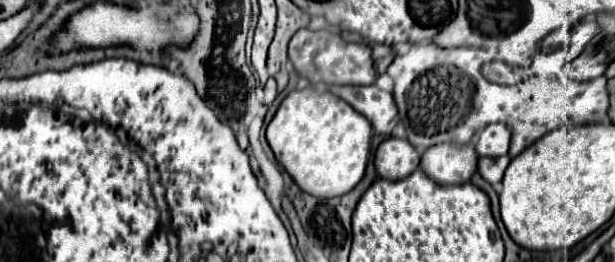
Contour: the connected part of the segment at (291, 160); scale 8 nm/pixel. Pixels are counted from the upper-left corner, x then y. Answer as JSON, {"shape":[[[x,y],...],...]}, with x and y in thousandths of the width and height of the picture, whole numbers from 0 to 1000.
{"shape":[[[511,332],[468,355],[433,492],[449,615],[491,729],[514,752],[550,752],[582,706],[595,653],[602,523],[605,477],[589,431],[576,424],[543,355],[520,355]]]}

